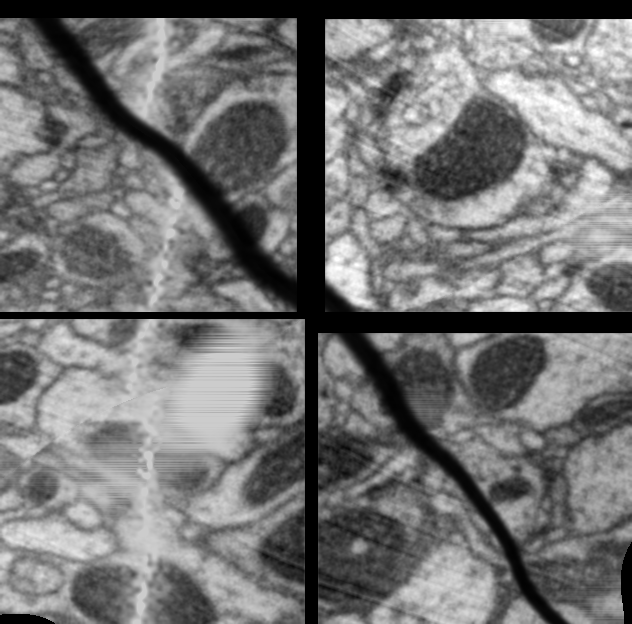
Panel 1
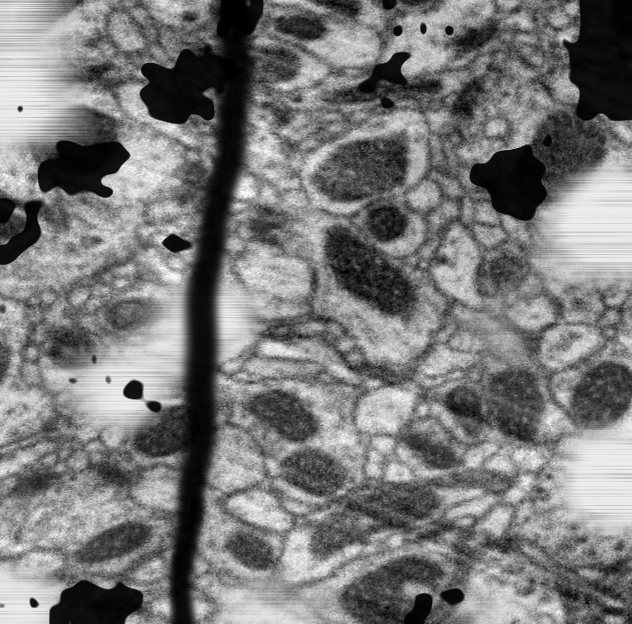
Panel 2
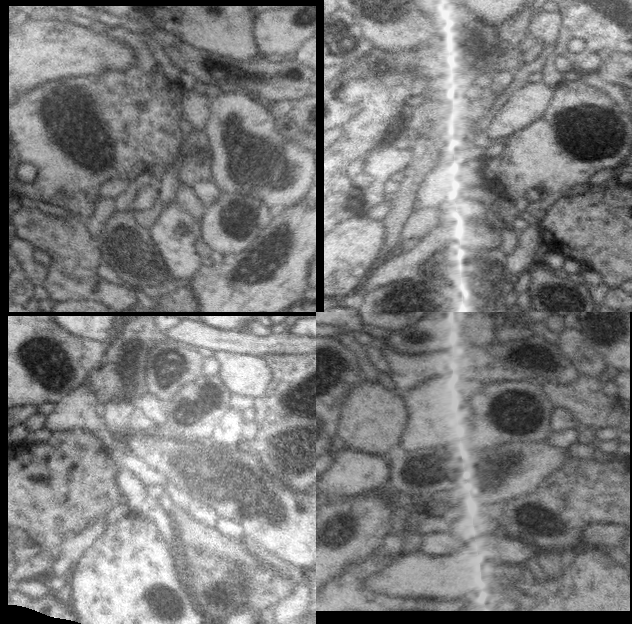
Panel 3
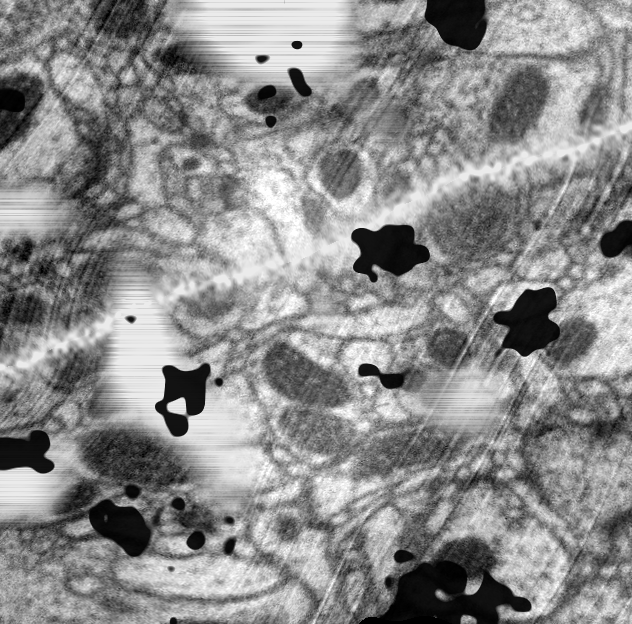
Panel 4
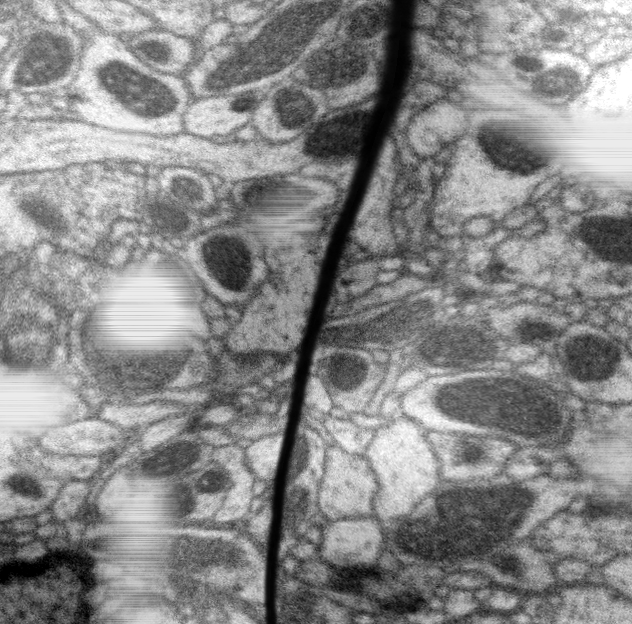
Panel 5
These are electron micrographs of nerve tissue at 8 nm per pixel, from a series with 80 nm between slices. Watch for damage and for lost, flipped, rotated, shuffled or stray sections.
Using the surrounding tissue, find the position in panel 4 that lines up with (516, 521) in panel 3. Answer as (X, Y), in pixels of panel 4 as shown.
(85, 502)

